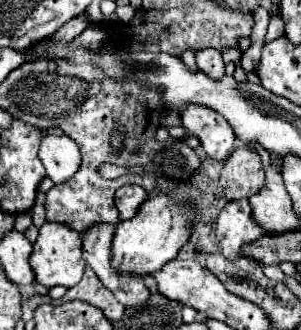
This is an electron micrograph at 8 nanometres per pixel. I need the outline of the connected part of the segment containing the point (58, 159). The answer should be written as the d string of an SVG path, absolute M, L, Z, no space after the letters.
M44 135L40 159L54 183L68 181L82 163L80 147L68 135Z

